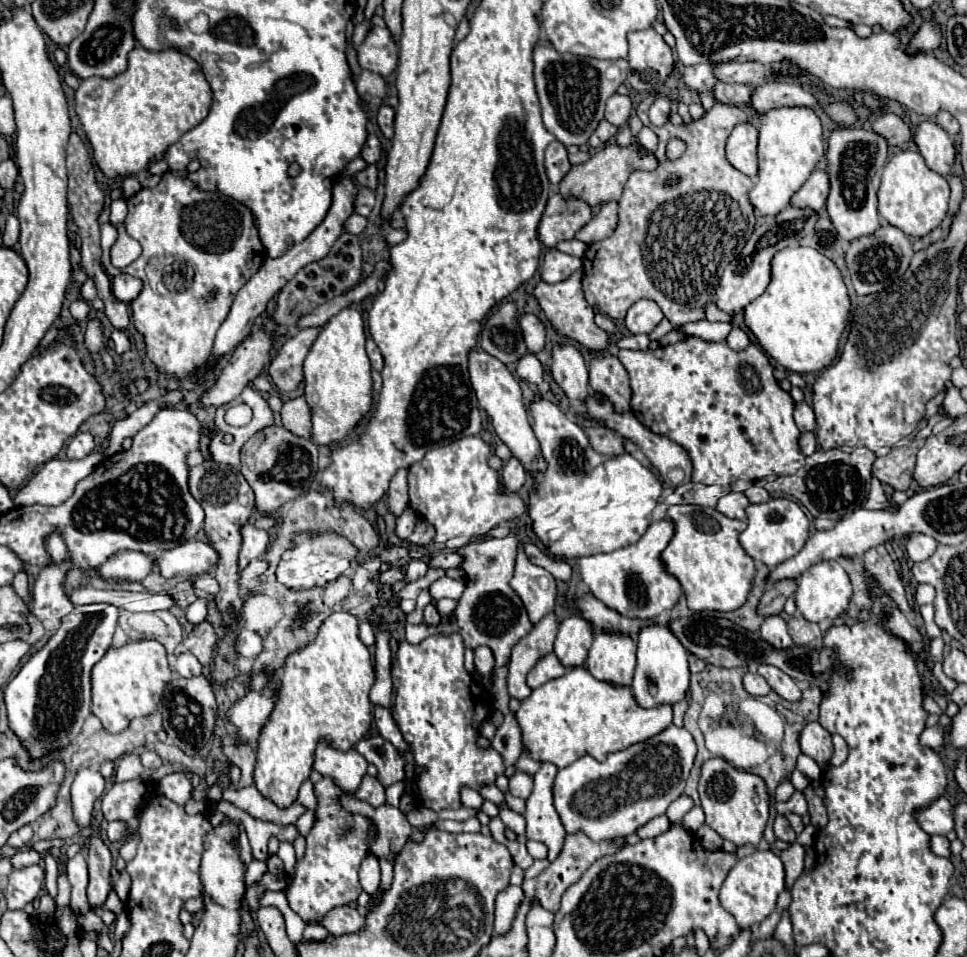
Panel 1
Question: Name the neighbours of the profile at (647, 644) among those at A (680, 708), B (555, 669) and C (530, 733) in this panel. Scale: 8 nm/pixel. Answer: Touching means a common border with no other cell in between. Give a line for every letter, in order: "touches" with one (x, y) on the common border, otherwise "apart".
A: touches (681, 700)
B: apart
C: touches (644, 706)

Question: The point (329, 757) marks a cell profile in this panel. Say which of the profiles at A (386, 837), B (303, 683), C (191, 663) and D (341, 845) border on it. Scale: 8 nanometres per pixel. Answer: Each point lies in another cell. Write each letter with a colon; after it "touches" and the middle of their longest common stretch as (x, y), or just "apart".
A: apart
B: touches (330, 745)
C: apart
D: touches (336, 783)

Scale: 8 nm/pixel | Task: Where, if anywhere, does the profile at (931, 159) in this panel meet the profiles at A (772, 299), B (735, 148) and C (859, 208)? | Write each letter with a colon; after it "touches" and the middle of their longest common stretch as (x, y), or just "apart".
A: apart
B: apart
C: apart

